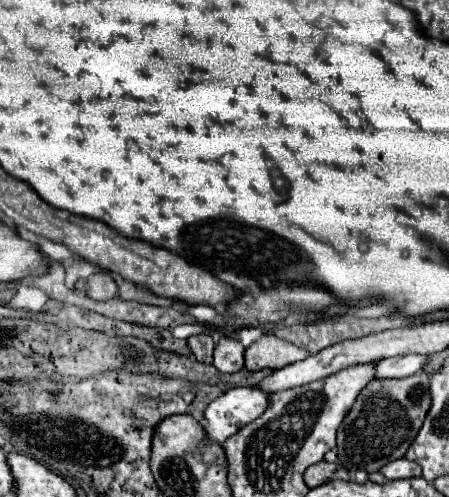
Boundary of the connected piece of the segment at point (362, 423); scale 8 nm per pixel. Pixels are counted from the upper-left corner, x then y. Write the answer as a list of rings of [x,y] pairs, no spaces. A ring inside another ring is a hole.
[[[424,372],[408,378],[374,378],[360,390],[338,428],[338,462],[348,470],[378,472],[384,464],[402,458],[418,436],[430,404],[430,376]]]

